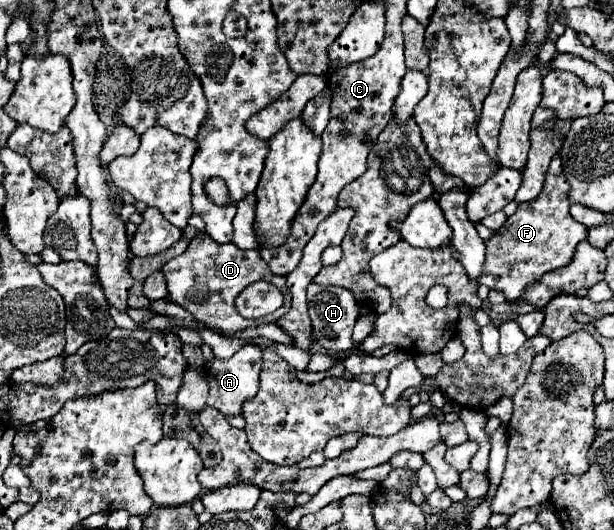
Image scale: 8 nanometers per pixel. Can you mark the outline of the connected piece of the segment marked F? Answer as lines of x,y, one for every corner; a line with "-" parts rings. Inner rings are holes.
555,154
549,164
541,194
531,202
519,204
517,212
509,216
507,222
497,232
493,232
493,236
485,242
487,260
477,280
479,284
499,290
505,294
509,302
515,302
529,282
535,282
545,272
557,270
571,262
575,246
587,238
587,228
581,226
577,220
573,220
573,216
569,214
571,202
567,198
567,192
569,182
561,172
559,154

